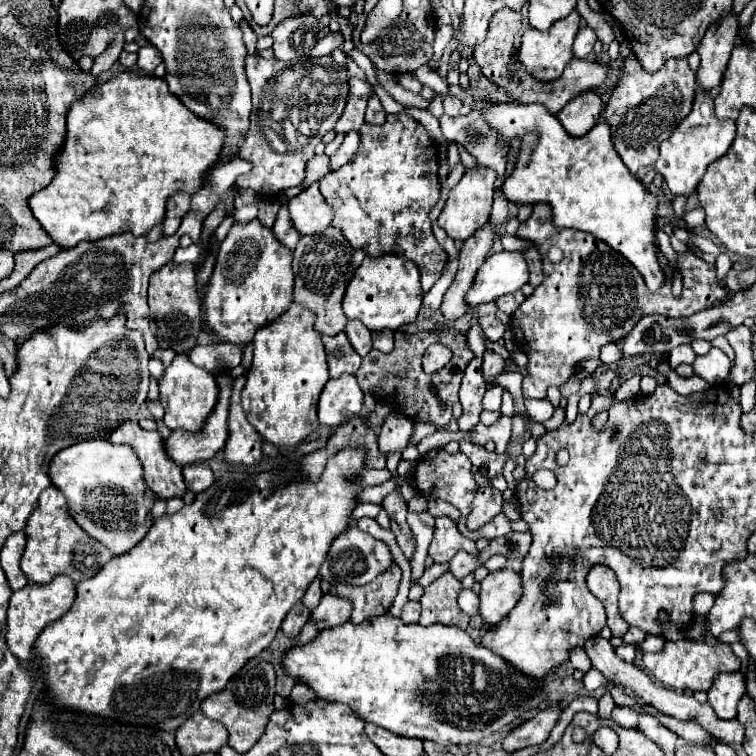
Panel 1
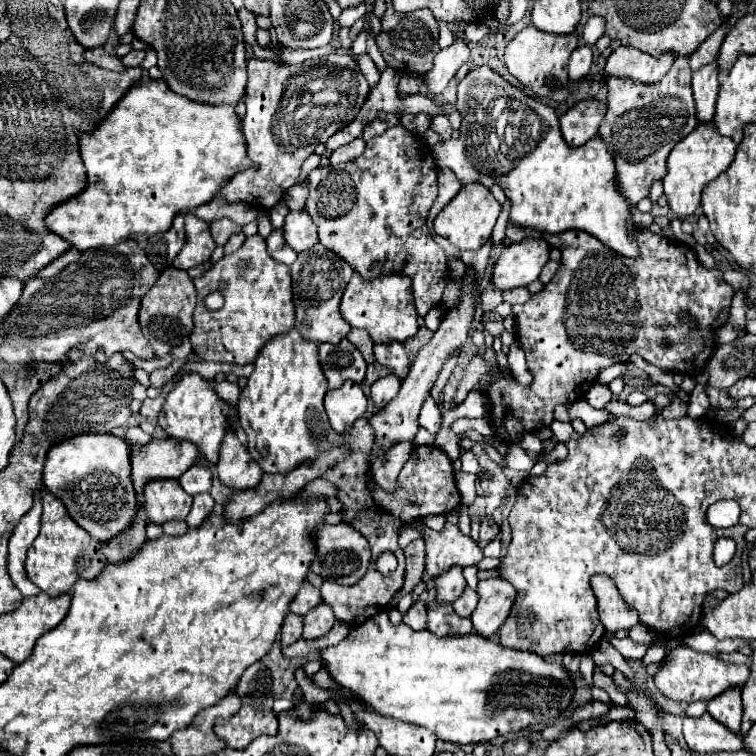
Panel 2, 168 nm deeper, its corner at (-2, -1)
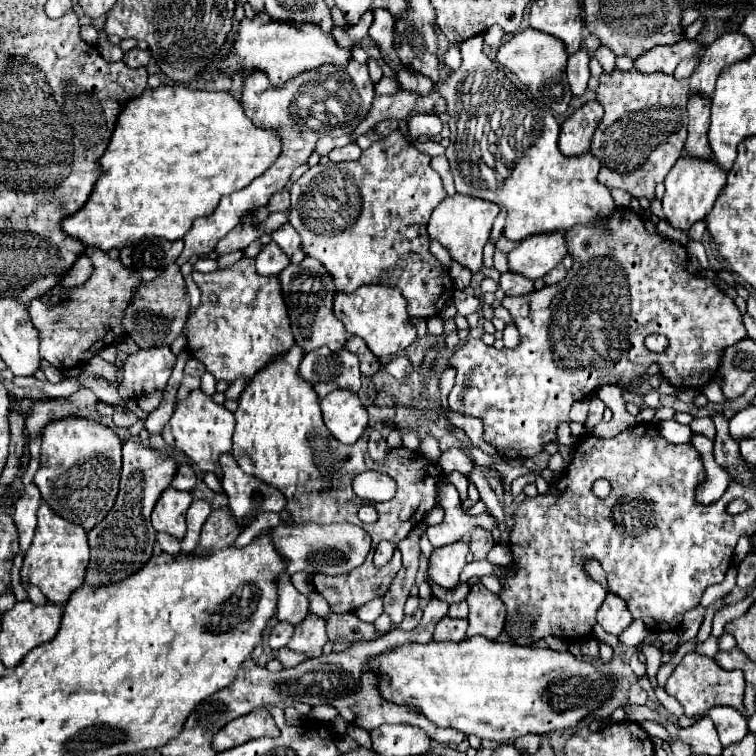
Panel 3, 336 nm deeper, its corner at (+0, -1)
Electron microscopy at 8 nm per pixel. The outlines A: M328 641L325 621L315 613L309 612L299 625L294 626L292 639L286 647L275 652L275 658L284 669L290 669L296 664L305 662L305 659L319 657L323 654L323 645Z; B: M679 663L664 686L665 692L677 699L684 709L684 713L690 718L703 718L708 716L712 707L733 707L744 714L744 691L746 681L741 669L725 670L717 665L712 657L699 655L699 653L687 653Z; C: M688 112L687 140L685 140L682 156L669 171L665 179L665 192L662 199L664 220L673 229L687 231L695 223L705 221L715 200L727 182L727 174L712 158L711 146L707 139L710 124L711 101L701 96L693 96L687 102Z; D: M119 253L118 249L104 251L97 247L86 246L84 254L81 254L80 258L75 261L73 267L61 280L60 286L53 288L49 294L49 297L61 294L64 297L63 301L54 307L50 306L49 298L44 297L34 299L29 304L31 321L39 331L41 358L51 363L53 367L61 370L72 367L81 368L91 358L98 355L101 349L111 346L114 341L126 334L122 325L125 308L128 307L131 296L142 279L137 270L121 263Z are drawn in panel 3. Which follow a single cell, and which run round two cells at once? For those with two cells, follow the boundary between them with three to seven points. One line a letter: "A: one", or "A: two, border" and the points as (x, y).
A: two, border (286, 646), (297, 652), (308, 657)
B: one
C: two, border (682, 154), (704, 159), (711, 158)
D: two, border (84, 253), (92, 264), (90, 276), (79, 286), (60, 286)

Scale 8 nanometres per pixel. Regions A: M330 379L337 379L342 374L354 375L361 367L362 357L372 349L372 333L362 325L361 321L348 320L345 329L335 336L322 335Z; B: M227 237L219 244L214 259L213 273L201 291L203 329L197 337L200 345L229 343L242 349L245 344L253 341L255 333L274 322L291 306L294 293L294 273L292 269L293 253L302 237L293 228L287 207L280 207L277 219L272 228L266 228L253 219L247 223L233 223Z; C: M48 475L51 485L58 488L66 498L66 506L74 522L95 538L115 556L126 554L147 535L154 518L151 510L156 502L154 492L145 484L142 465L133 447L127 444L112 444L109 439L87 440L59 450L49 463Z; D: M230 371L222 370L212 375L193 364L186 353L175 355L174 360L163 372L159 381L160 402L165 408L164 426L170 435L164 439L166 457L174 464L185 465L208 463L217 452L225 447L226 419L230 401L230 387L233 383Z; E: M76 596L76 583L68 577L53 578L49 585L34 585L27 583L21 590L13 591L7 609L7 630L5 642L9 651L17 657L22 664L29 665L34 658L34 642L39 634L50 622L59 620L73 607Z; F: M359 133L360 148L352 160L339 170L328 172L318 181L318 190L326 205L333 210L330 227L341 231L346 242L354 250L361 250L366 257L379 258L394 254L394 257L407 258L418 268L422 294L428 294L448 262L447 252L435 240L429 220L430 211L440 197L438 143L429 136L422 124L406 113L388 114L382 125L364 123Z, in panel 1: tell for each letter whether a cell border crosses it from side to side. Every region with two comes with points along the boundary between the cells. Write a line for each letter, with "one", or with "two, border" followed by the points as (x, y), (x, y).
A: two, border (344, 331), (348, 342), (361, 357)
B: two, border (270, 228), (273, 236), (291, 251)
C: one
D: two, border (215, 376), (218, 385), (217, 401), (202, 428), (194, 433), (180, 428), (170, 431)
E: one
F: one

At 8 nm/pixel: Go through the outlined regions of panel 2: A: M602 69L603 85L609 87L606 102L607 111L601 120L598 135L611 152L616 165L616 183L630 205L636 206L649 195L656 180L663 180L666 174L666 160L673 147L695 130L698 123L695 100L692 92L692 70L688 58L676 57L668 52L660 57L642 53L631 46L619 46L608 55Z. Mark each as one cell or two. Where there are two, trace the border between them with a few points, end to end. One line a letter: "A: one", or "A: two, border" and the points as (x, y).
A: two, border (677, 57), (670, 68), (652, 83), (640, 82), (625, 75), (604, 76)

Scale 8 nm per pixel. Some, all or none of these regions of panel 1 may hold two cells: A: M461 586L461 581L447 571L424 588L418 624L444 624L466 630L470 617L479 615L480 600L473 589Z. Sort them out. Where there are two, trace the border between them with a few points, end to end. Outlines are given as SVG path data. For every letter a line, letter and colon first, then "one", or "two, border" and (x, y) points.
A: two, border (462, 587), (458, 591), (456, 602), (470, 616)

